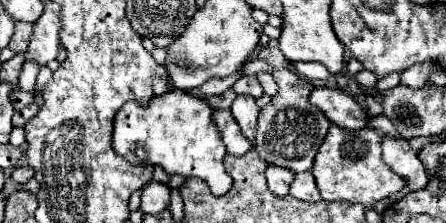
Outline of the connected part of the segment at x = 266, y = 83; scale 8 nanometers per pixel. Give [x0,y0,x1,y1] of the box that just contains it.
[255,72,277,96]

